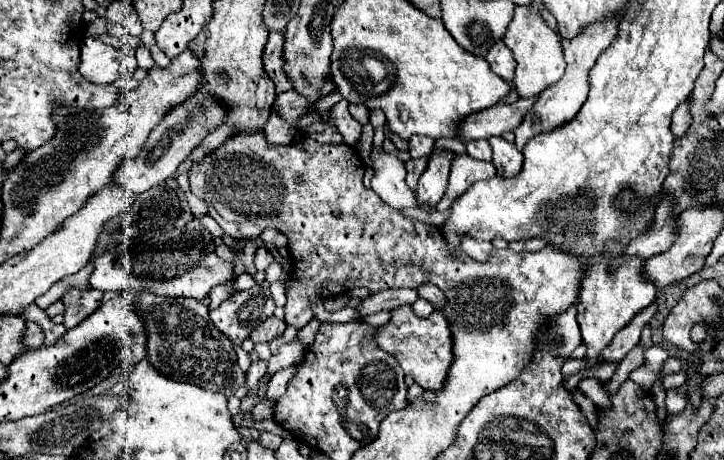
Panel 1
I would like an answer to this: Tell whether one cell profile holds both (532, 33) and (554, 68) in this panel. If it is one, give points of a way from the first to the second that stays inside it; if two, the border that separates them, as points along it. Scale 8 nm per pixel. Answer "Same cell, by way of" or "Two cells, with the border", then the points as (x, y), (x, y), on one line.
Same cell, by way of (546, 51)

